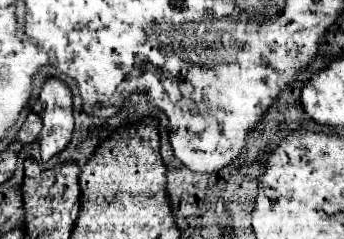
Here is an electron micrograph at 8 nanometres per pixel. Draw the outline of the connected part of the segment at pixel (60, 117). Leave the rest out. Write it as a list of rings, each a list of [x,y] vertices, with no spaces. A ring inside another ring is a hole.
[[[49,78],[33,104],[33,112],[41,116],[43,130],[39,134],[41,160],[47,162],[59,154],[73,134],[73,102],[71,90],[63,80]]]

